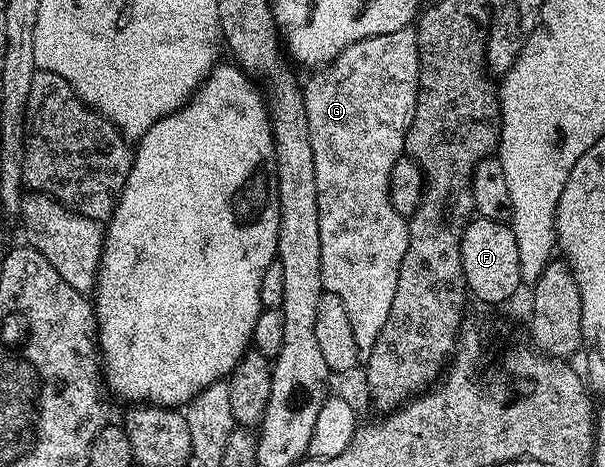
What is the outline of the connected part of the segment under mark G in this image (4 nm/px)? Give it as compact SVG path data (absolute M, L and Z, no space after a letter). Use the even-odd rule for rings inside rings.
M407 26L398 29L398 33L382 33L351 43L339 57L319 68L313 75L316 76L309 83L305 82L302 90L306 117L310 121L310 145L314 145L314 177L318 181L318 229L322 237L322 281L327 294L342 297L342 305L346 305L346 313L350 317L350 329L354 329L354 345L361 356L367 357L374 349L374 341L378 341L378 333L382 333L382 325L386 325L386 317L390 317L390 305L394 305L394 293L398 289L398 269L402 269L402 257L406 257L408 244L408 219L394 209L392 200L388 197L388 190L394 165L405 154L406 133L416 112L416 98L420 88L416 32L411 26Z

